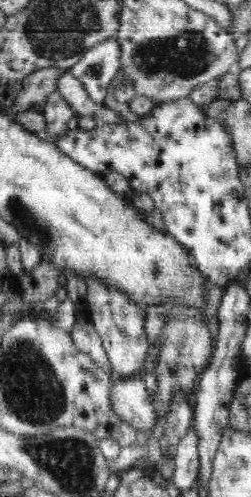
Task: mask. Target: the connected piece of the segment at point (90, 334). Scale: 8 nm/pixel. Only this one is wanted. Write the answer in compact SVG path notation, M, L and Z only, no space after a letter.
M79 318L70 333L77 349L89 354L105 372L111 372L111 363L109 364L110 360L105 352L103 341L88 319Z

